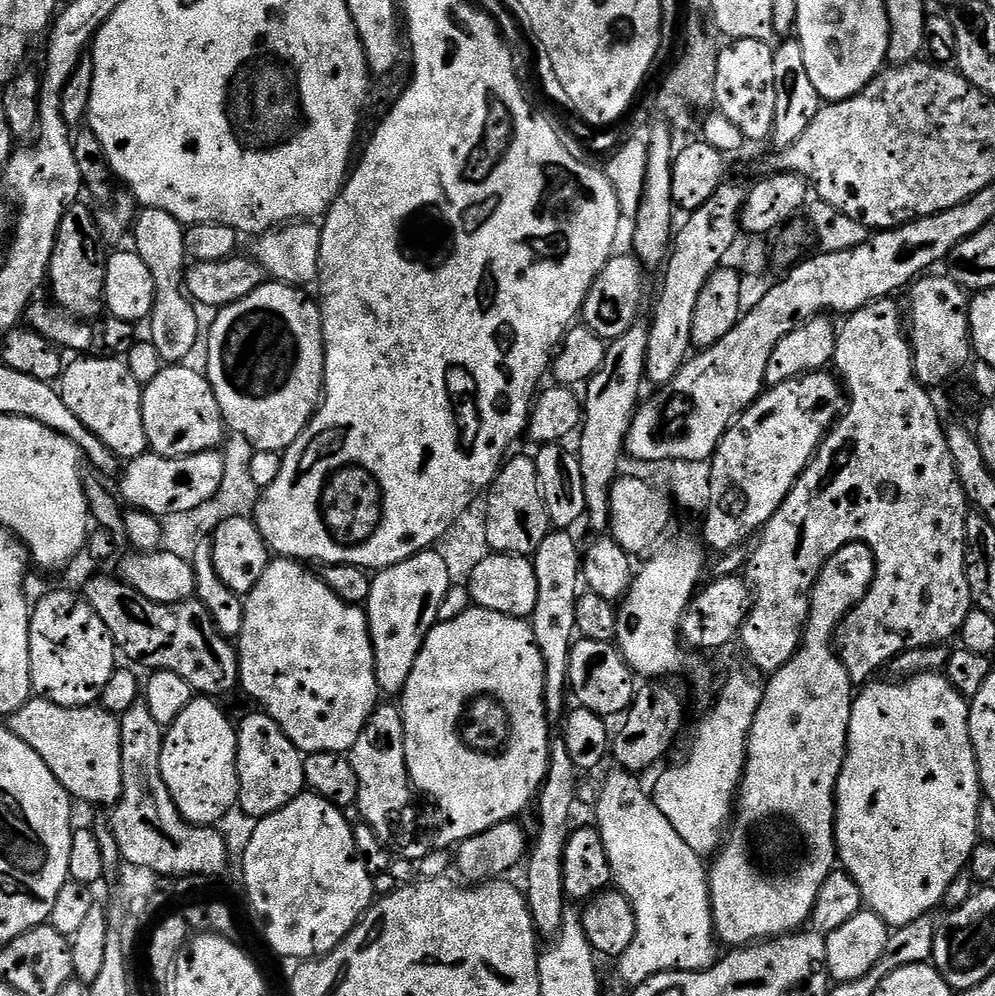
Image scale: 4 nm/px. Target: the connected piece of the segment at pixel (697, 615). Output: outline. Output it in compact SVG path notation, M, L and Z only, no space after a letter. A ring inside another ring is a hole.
M739 575L716 576L713 581L713 584L705 583L697 591L680 619L680 639L689 649L724 648L741 635L741 628L748 621L754 597L747 579Z

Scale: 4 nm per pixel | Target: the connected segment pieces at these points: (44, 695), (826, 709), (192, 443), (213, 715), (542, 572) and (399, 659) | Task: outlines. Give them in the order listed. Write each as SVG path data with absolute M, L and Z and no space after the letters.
M48 592L40 601L35 601L30 612L30 678L33 693L39 699L49 700L58 706L67 708L87 708L95 705L100 699L110 674L118 667L118 649L106 622L94 614L83 595L72 592Z
M812 628L812 632L806 633L808 633L808 644L800 644L797 651L793 654L793 657L776 672L771 673L771 675L767 677L768 684L766 680L766 683L763 685L764 697L758 706L758 714L754 718L754 726L748 735L748 758L744 762L744 779L740 781L738 799L734 805L734 819L731 821L730 831L723 837L722 843L715 853L714 859L711 861L713 864L710 864L708 868L708 893L710 894L710 902L712 903L712 925L716 927L716 935L721 945L732 944L728 946L747 946L761 940L773 940L775 936L786 936L793 932L801 931L812 919L815 899L818 898L818 892L821 890L822 884L826 882L827 876L834 871L838 864L838 853L836 851L836 787L838 786L838 774L842 774L842 762L844 761L844 755L848 749L848 727L850 726L850 710L852 709L852 702L854 699L854 685L850 678L850 674L846 670L846 666L841 662L839 656L836 655L834 642L828 638L828 632L816 632L816 628Z
M164 366L149 384L143 385L143 389L142 422L146 426L148 447L156 455L178 458L221 447L226 425L207 375L181 366Z
M193 698L186 710L178 714L173 724L167 725L162 746L160 769L162 778L170 790L170 798L176 803L176 809L189 824L197 826L219 825L230 809L237 807L240 798L238 766L236 765L236 728L228 721L228 716L212 698Z
M552 530L533 555L535 577L538 578L538 603L530 617L535 641L543 658L544 705L549 723L559 723L568 699L568 664L571 645L576 634L577 598L582 580L582 554L573 533Z
M439 551L419 552L389 568L379 569L372 576L372 589L368 595L366 611L368 629L372 635L374 646L374 662L376 663L376 681L381 693L388 698L399 697L410 678L410 670L414 670L414 662L418 662L418 654L428 637L428 631L438 622L438 606L442 606L442 598L446 598L446 590L453 586L446 562L442 562Z

